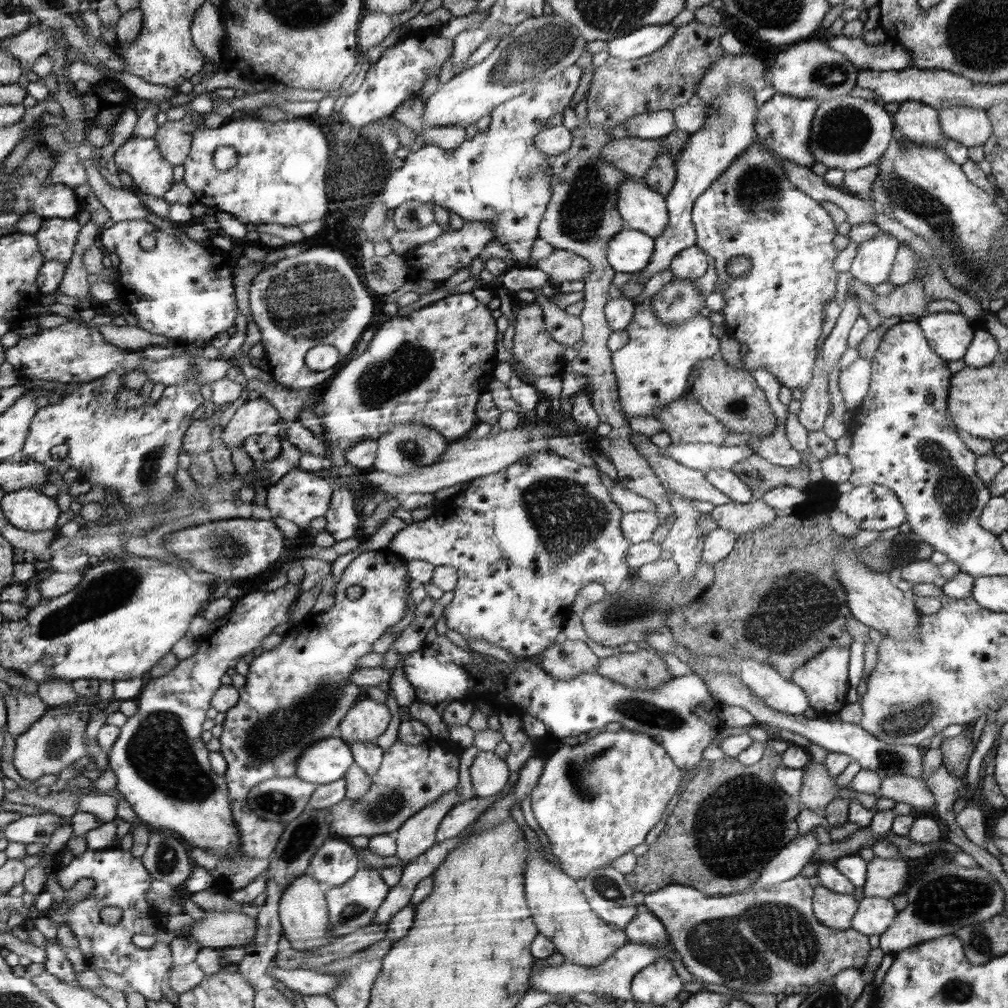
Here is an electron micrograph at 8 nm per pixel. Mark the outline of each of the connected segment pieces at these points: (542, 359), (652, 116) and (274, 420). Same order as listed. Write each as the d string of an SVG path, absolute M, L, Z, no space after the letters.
M536 302L523 303L518 310L515 310L515 320L514 346L511 354L516 362L524 366L523 371L517 370L520 377L532 384L533 376L561 376L565 370L564 358L562 358L565 346L551 336L543 309Z
M661 110L631 116L620 126L625 126L633 137L643 139L659 139L671 134L677 129L675 116L671 110Z
M257 396L254 400L250 397L245 403L240 406L228 424L224 426L221 433L222 442L230 449L230 451L244 451L247 447L247 441L254 438L256 434L269 434L275 435L279 431L279 427L282 423L282 415L279 409L260 396Z

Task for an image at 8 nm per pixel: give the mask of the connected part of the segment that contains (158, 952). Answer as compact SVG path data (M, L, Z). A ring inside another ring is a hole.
M119 847L104 848L102 851L86 849L80 857L74 857L68 865L61 867L56 877L58 884L65 890L65 897L60 903L54 902L44 915L58 928L68 925L79 942L88 966L116 972L126 979L131 990L140 992L150 1000L160 1000L164 996L162 984L165 974L174 964L167 943L156 942L150 948L140 948L140 944L136 944L136 936L157 934L161 930L154 924L160 912L150 906L147 899L154 877L141 857L136 858L131 851ZM80 878L92 878L95 887L83 900L69 904L68 891ZM106 906L122 908L122 919L118 924L112 926L102 922L100 910Z

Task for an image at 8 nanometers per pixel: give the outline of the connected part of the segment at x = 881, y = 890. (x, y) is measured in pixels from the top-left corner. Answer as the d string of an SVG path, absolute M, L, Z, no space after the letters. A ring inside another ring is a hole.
M874 857L867 862L867 875L863 884L865 897L892 899L904 890L908 882L908 864L902 858Z

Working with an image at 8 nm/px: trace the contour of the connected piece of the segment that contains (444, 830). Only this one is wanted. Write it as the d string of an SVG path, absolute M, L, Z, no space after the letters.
M499 795L488 797L472 797L471 799L454 805L450 812L442 819L436 831L436 843L451 839L459 835L466 827L472 825L481 814L494 802Z

